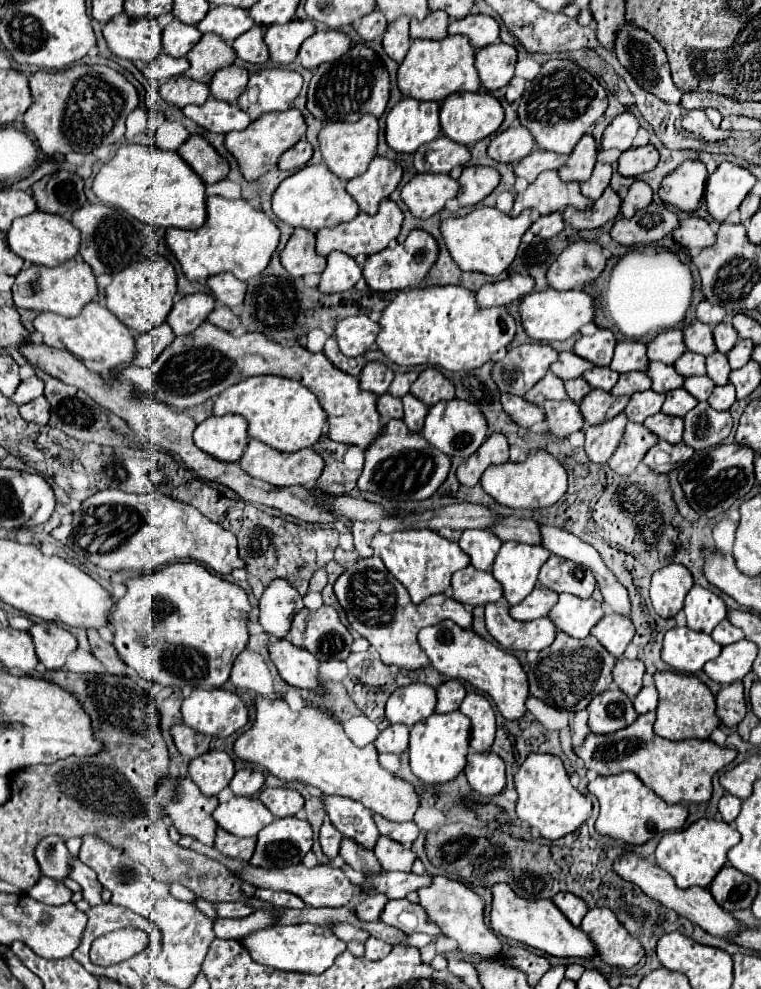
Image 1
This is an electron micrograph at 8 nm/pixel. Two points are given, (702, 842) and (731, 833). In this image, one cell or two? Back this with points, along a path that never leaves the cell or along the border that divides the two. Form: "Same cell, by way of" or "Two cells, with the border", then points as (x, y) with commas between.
Same cell, by way of (713, 830)

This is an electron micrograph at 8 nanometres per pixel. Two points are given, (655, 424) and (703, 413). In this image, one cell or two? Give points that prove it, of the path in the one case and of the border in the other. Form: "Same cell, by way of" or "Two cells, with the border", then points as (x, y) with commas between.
Two cells, with the border (682, 442), (684, 431), (683, 418)

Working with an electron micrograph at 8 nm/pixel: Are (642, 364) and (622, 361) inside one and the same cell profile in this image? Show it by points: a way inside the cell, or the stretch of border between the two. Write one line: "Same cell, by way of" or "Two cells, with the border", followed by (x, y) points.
Same cell, by way of (632, 363)

